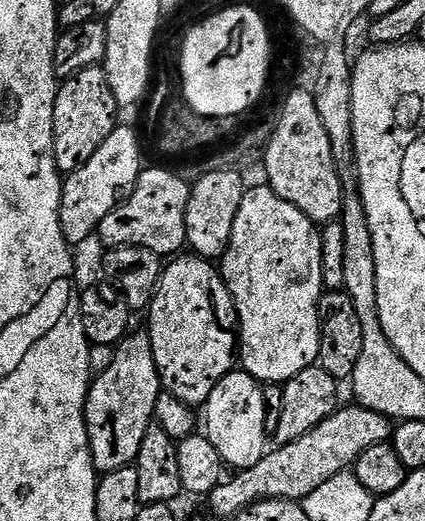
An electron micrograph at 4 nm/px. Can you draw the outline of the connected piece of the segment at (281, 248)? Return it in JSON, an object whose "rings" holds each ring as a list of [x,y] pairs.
{"rings":[[[261,185],[261,187],[254,188],[253,191],[252,188],[245,190],[242,205],[238,205],[238,217],[234,217],[234,229],[230,233],[228,249],[222,256],[222,264],[224,263],[222,278],[225,287],[228,289],[228,294],[232,296],[234,315],[238,320],[239,366],[261,385],[269,385],[268,383],[283,385],[288,383],[298,373],[308,370],[320,358],[320,296],[325,294],[322,279],[322,247],[321,236],[314,224],[301,211],[294,209],[294,205],[282,201],[282,197],[275,195],[271,187]]]}

